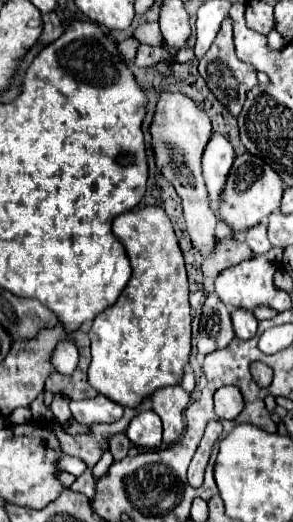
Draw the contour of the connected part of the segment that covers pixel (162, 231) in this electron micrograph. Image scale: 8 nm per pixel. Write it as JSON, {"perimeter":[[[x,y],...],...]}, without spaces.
{"perimeter":[[[140,207],[130,213],[122,213],[112,221],[114,235],[122,241],[128,259],[132,263],[132,277],[114,305],[110,305],[102,315],[92,321],[90,341],[92,341],[92,361],[88,369],[90,385],[122,407],[140,407],[156,389],[180,385],[184,377],[184,367],[190,361],[190,331],[192,315],[188,303],[188,277],[184,269],[182,251],[174,235],[172,223],[162,207]]]}

